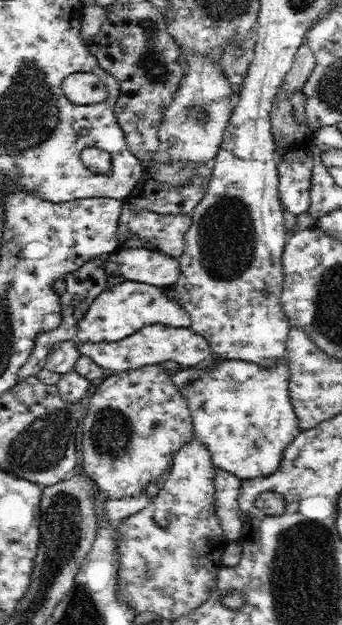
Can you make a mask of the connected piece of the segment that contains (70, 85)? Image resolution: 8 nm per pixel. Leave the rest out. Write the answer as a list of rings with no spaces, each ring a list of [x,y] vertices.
[[[73,73],[66,76],[62,90],[65,97],[78,107],[97,106],[99,102],[106,102],[110,98],[109,90],[93,73]]]

